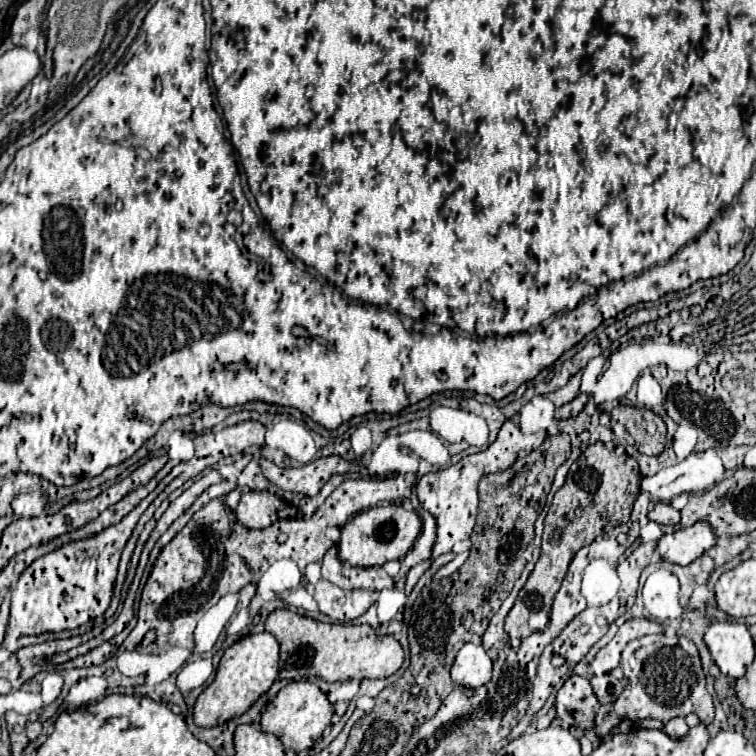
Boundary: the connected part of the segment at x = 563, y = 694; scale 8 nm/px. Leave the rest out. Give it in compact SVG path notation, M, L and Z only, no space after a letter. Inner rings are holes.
M573 674L565 680L561 690L557 692L555 708L565 728L577 726L577 728L589 730L595 726L595 714L599 710L599 700L589 680Z

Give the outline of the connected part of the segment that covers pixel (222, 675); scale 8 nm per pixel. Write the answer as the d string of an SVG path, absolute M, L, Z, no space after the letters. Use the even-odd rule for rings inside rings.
M269 632L249 634L231 644L219 662L215 680L199 694L195 706L193 706L193 718L197 726L213 728L217 724L223 724L235 716L245 714L251 704L265 694L271 684L277 680L277 660L279 660L279 642Z

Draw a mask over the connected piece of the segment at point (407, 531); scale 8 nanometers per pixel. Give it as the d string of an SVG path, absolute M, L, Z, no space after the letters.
M401 504L373 506L361 514L355 514L345 526L341 526L337 556L351 566L381 566L387 560L401 560L409 548L413 548L419 532L421 520L413 510L405 510Z

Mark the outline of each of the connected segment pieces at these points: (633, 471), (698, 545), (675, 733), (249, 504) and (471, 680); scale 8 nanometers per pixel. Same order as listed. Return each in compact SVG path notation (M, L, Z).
M603 442L591 444L573 462L565 484L553 496L553 502L547 510L541 556L533 568L533 572L529 574L529 580L519 590L519 596L517 596L511 612L505 618L505 632L511 638L525 638L531 632L543 630L547 626L553 598L561 588L563 576L565 576L575 552L579 548L591 544L597 536L605 534L613 526L617 526L615 506L619 506L623 502L623 498L627 496L629 484L637 488L639 480L641 480L639 464L627 454L615 456L611 450L607 450L607 446Z
M701 520L689 528L663 534L657 544L657 552L661 554L663 560L685 566L713 546L715 546L715 532L707 522Z
M673 718L663 726L663 732L667 736L671 736L671 738L681 738L681 736L685 736L689 732L689 726L685 724L683 718Z
M267 490L245 492L235 508L235 516L247 528L267 528L275 522L277 512L283 508L285 502Z
M465 644L451 666L451 680L465 688L479 688L491 680L491 658L477 644Z

